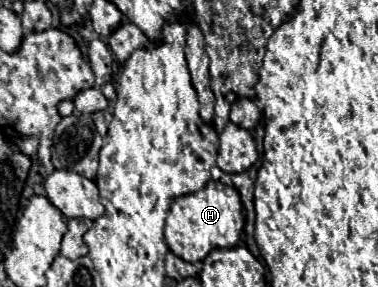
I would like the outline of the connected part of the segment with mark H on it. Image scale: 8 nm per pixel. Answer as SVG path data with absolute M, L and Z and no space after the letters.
M209 181L197 193L181 195L171 203L165 223L165 243L177 257L195 263L203 261L213 249L227 249L237 245L243 225L245 217L239 193L231 185L225 185L221 181Z

